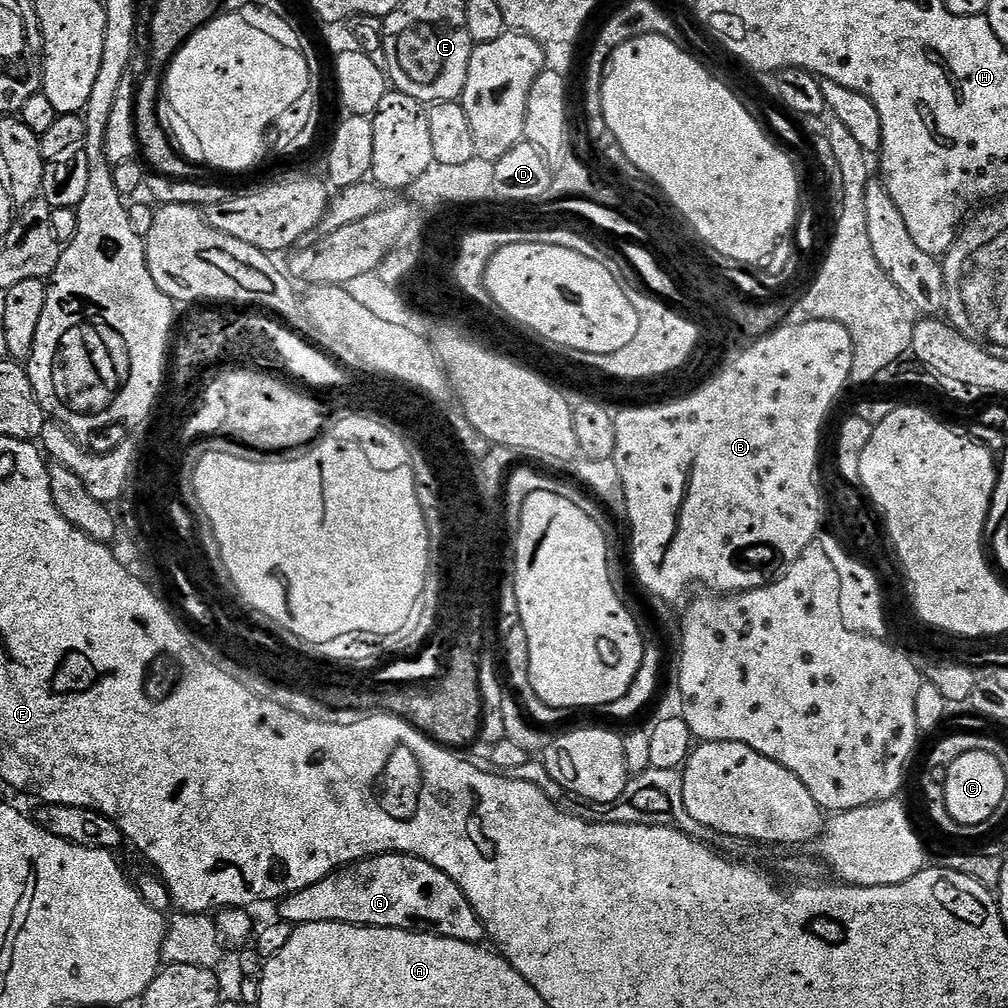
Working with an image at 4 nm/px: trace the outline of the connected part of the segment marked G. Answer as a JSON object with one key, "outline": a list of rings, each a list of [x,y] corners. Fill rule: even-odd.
{"outline":[[[383,852],[380,856],[368,856],[364,860],[355,860],[336,871],[326,874],[314,886],[298,890],[279,901],[279,919],[293,926],[310,922],[338,922],[339,924],[356,924],[360,928],[397,928],[411,932],[433,932],[435,936],[454,938],[458,942],[470,942],[483,945],[486,940],[482,918],[470,906],[470,898],[462,894],[458,882],[450,878],[438,866],[426,862],[417,856],[407,856],[405,852]]]}

